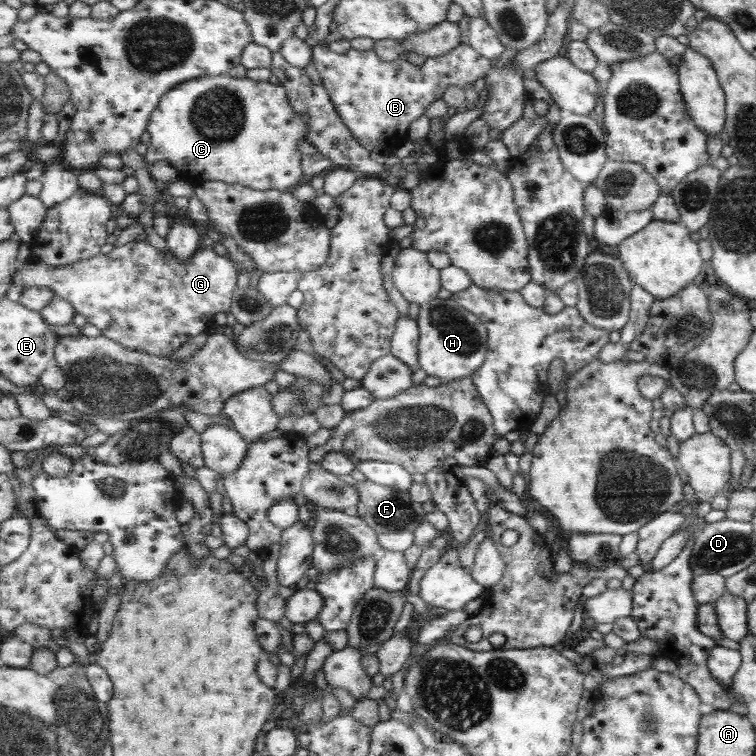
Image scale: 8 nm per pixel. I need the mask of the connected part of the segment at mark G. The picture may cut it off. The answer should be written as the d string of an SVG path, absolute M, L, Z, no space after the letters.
M145 240L116 247L110 254L82 260L76 265L58 267L47 263L25 263L15 282L16 286L46 286L56 291L56 294L69 301L79 314L86 316L92 325L100 328L103 334L132 350L172 355L192 338L208 332L217 313L230 313L235 293L238 291L240 274L230 258L214 252L212 247L203 246L197 258L190 265L186 265L178 261L170 250L164 255Z

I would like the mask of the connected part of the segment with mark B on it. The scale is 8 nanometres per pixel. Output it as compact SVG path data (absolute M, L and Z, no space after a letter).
M325 43L313 48L313 63L322 75L324 86L328 89L331 99L338 107L344 122L350 127L354 136L370 150L380 150L392 153L410 141L410 126L418 118L426 115L426 110L436 101L443 101L446 90L450 86L457 86L464 91L478 78L485 76L492 69L490 59L480 54L467 43L462 43L450 52L438 57L428 57L422 65L416 65L408 59L398 61L386 61L382 59L376 50L357 50L351 48L348 53L339 54L330 50Z

